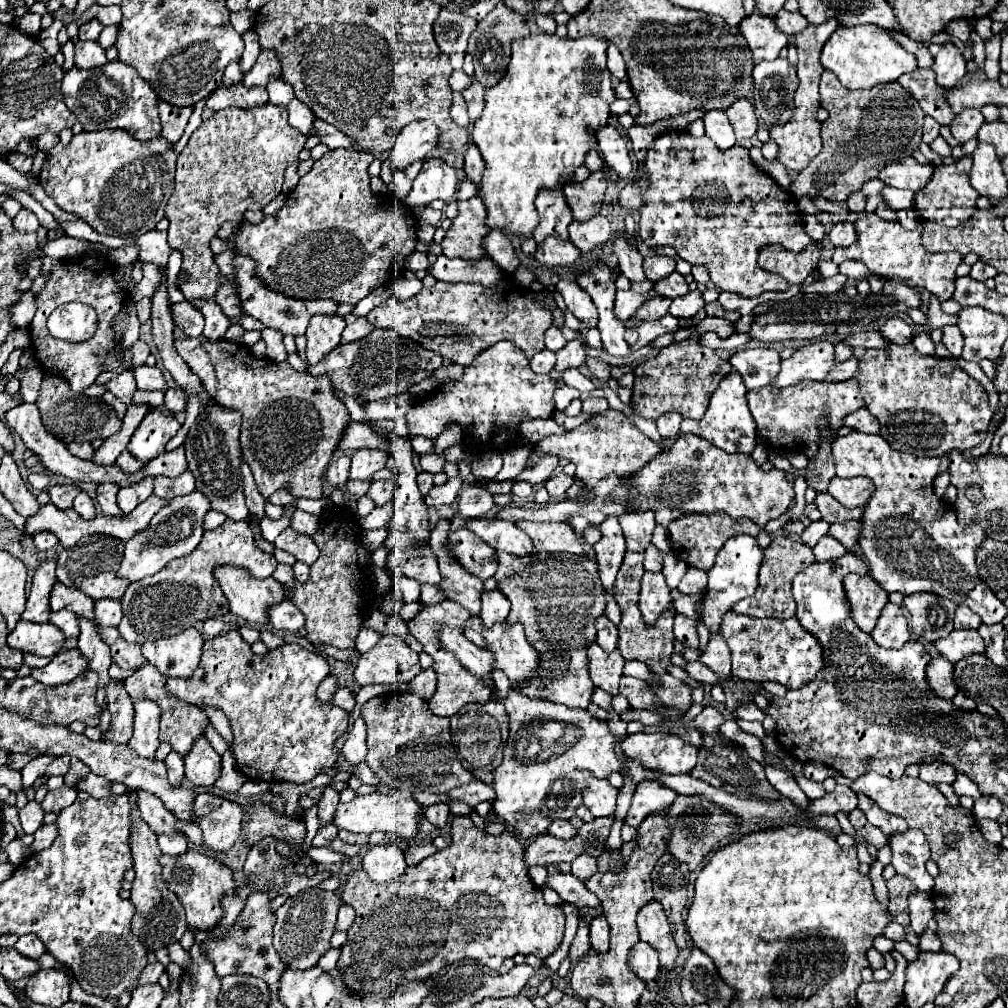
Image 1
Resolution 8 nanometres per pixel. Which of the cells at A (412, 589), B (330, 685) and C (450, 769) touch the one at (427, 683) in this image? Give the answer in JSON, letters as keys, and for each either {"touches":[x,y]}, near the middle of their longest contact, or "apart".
{"A":"apart","B":"apart","C":{"touches":[418,695]}}

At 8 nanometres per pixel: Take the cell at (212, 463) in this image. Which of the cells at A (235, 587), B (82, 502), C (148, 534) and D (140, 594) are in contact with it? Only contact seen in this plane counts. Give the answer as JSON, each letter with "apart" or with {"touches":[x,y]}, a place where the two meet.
{"A":"apart","B":"apart","C":{"touches":[205,496]},"D":{"touches":[236,520]}}

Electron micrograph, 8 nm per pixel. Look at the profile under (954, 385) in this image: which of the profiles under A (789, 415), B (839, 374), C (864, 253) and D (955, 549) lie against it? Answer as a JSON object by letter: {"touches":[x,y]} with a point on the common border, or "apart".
{"A":{"touches":[859,391]},"B":{"touches":[855,369]},"C":"apart","D":{"touches":[903,451]}}

